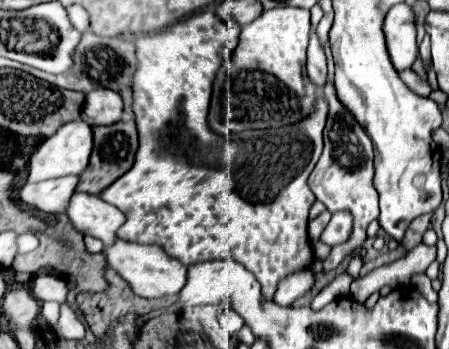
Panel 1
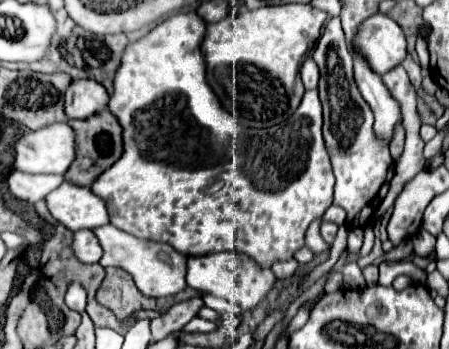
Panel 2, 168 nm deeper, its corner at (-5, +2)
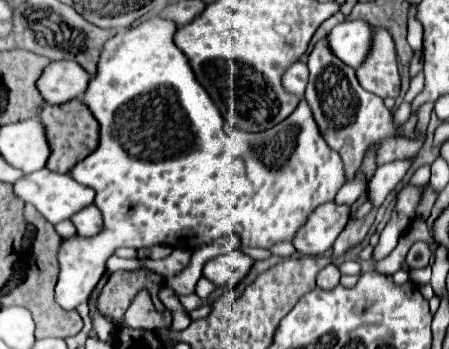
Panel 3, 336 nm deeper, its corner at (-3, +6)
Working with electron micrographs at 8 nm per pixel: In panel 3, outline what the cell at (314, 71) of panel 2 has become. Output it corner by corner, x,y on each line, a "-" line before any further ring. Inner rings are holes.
295,62
285,70
285,74
281,78
281,84
289,94
295,94
295,96
301,98
303,92
305,92
305,86
307,86
307,76
309,76
307,64
305,62

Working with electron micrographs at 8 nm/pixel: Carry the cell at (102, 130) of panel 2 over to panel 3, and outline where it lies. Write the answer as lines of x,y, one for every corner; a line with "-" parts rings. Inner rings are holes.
73,98
59,106
41,104
39,120
47,132
47,142
51,148
51,156
47,158
45,166
53,172
67,174
79,160
83,160
87,154
95,150
95,144
99,144
99,124
97,120
93,120
91,112
79,98

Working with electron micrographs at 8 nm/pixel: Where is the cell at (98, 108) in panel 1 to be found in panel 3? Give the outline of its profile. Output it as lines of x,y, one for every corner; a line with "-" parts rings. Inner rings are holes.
53,60
37,80
39,94
47,104
63,104
83,94
89,74
73,60

